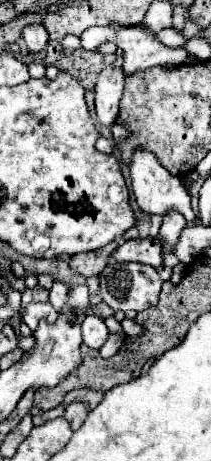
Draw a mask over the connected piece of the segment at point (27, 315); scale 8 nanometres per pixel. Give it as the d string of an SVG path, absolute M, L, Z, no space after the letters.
M29 302L29 306L25 306L25 312L21 314L21 320L31 328L35 330L39 320L41 318L47 318L49 322L53 322L57 318L57 312L53 310L53 306L49 304L41 304L41 302Z

